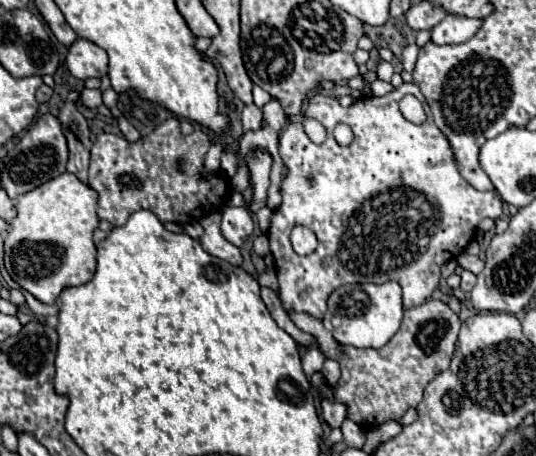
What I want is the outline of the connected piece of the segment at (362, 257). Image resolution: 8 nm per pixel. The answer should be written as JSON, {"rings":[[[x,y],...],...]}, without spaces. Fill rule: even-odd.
{"rings":[[[403,83],[401,87],[397,87],[395,91],[383,95],[383,97],[361,97],[361,99],[355,99],[353,105],[349,105],[349,107],[339,105],[339,101],[333,99],[333,97],[327,97],[327,95],[317,93],[315,97],[309,99],[307,109],[305,109],[303,115],[321,121],[321,125],[327,129],[327,139],[325,139],[323,145],[315,145],[315,143],[305,135],[303,123],[299,123],[299,121],[297,121],[297,123],[289,123],[289,125],[281,131],[281,137],[279,137],[279,153],[281,153],[283,165],[287,167],[287,173],[285,173],[285,177],[283,177],[283,181],[281,181],[281,197],[283,197],[283,201],[281,201],[281,205],[273,211],[273,217],[271,217],[269,243],[271,243],[271,253],[275,255],[275,263],[277,263],[279,297],[281,297],[283,307],[285,307],[285,309],[293,309],[293,311],[311,313],[313,317],[319,317],[319,319],[321,319],[323,313],[325,313],[325,309],[327,309],[327,297],[331,295],[333,289],[337,289],[337,287],[341,287],[341,285],[347,285],[347,283],[385,283],[385,279],[397,281],[397,283],[401,285],[401,289],[403,289],[403,307],[405,307],[405,309],[411,309],[411,307],[417,307],[417,305],[425,303],[425,301],[431,297],[433,289],[437,287],[437,283],[439,283],[439,279],[441,279],[439,267],[441,267],[443,263],[451,261],[451,259],[457,259],[457,257],[467,249],[467,245],[469,245],[469,243],[473,241],[473,237],[475,237],[477,225],[479,225],[485,217],[491,217],[491,219],[499,219],[499,217],[501,217],[501,213],[503,213],[503,201],[501,201],[499,193],[497,193],[497,191],[477,191],[477,189],[473,189],[473,187],[461,177],[461,173],[457,171],[457,163],[455,163],[455,159],[453,159],[451,145],[449,145],[447,137],[439,131],[439,127],[433,123],[433,115],[431,115],[431,111],[429,111],[429,105],[427,105],[427,101],[425,101],[421,89],[419,89],[415,83]],[[409,93],[415,95],[415,97],[423,103],[423,107],[425,107],[427,121],[425,121],[423,125],[413,125],[413,123],[409,123],[409,121],[401,115],[401,111],[399,111],[399,99],[401,99],[403,95],[409,95]],[[337,123],[349,125],[351,131],[353,131],[353,135],[355,135],[353,141],[351,141],[349,145],[345,145],[345,147],[337,145],[337,141],[335,141],[335,137],[333,137],[333,129],[335,129]],[[297,225],[309,227],[309,229],[317,235],[317,241],[319,241],[317,249],[315,249],[311,255],[307,255],[307,257],[299,257],[299,255],[293,251],[291,241],[289,241],[289,235],[291,235],[293,227],[297,227]]]}

